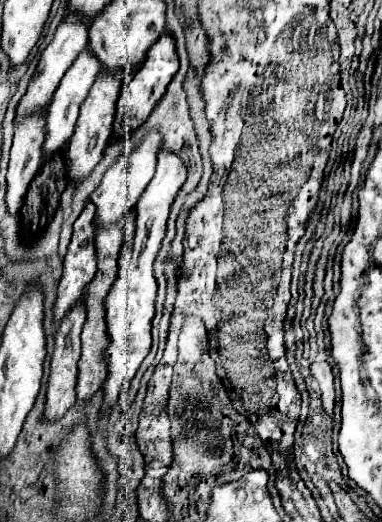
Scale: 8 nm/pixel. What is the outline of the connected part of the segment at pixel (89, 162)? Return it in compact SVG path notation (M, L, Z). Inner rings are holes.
M99 73L99 77L95 79L95 83L93 83L89 95L87 95L87 99L83 101L83 105L80 107L75 133L73 133L73 137L69 141L69 147L67 147L69 177L73 181L81 181L83 177L87 177L91 173L91 169L101 159L103 149L107 147L107 141L111 141L111 137L113 137L113 121L115 121L119 97L121 97L119 73L111 73L111 77L107 77L107 73Z

